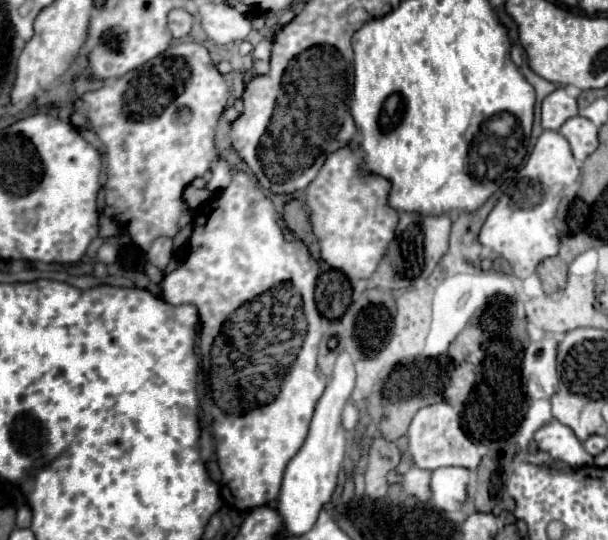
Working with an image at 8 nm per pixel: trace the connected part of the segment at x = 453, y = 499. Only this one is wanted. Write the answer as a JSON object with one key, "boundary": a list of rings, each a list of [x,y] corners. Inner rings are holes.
{"boundary":[[[445,466],[433,472],[431,490],[433,490],[433,504],[445,506],[447,512],[461,510],[469,498],[467,486],[471,478],[467,478],[467,470],[461,466]]]}

